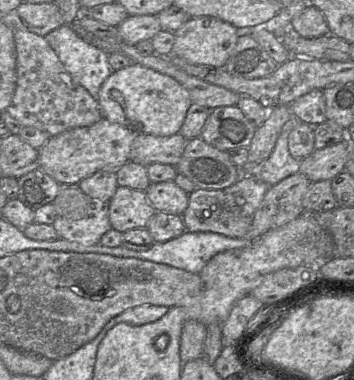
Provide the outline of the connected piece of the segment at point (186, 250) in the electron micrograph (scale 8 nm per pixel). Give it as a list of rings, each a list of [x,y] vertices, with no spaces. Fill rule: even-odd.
[[[190,232],[165,241],[154,242],[149,249],[134,253],[133,258],[148,260],[199,273],[216,254],[248,246],[253,240],[231,238],[213,232]]]

